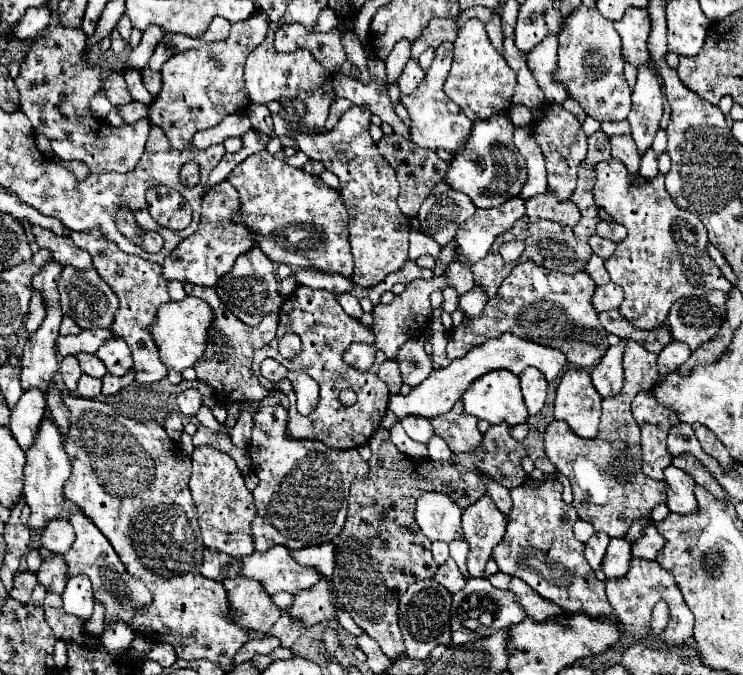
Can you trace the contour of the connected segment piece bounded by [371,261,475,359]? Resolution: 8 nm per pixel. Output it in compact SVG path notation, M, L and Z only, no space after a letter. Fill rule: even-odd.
M451 263L449 265L449 273L447 275L439 275L439 277L433 277L429 281L423 281L423 279L415 279L411 281L405 291L401 295L397 295L389 305L375 305L373 309L373 333L375 333L375 343L373 347L383 351L387 355L387 359L395 359L399 347L407 341L407 339L415 339L415 337L421 337L425 331L427 331L427 323L429 323L429 317L431 317L431 303L429 303L429 295L433 291L443 291L445 285L453 285L457 289L457 293L467 293L473 289L475 281L473 281L473 273L469 271L469 267L463 267L459 263Z

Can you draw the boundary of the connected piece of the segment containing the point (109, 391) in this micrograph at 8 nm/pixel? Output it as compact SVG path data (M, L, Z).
M133 369L127 371L127 375L123 375L123 377L115 377L115 375L109 375L109 373L107 373L107 375L103 377L103 389L101 389L101 393L103 393L103 395L115 395L115 393L121 391L123 387L131 385L133 379L135 379Z

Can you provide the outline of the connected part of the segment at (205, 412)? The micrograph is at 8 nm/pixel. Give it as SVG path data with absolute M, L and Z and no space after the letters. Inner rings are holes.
M203 405L199 411L197 411L197 421L201 423L201 425L205 425L205 427L209 427L209 429L213 429L213 431L225 431L225 425L219 425L217 421L215 421L215 417L213 417L213 413L211 413L211 409L207 407L207 405Z

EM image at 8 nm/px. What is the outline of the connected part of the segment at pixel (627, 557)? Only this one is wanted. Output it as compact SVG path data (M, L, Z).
M611 539L601 569L607 579L625 577L625 573L629 571L629 561L631 561L631 543L627 539Z

